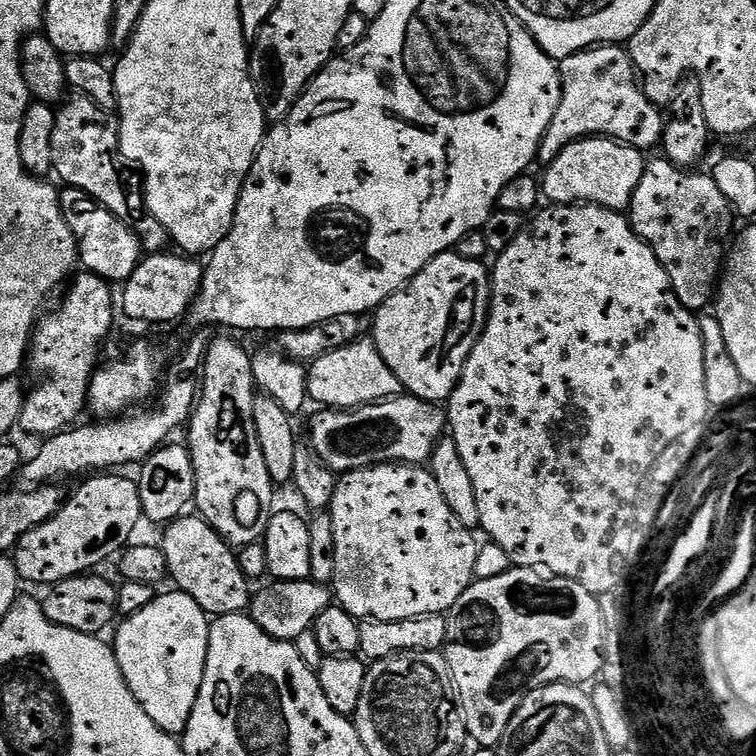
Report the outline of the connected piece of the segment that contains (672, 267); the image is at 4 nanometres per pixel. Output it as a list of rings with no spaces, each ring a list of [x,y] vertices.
[[[667,158],[659,159],[649,159],[645,163],[642,182],[638,182],[638,190],[634,190],[630,205],[630,223],[637,236],[654,250],[658,262],[670,278],[672,289],[676,291],[678,302],[682,302],[682,306],[686,306],[694,314],[700,314],[707,309],[704,308],[707,304],[709,307],[713,303],[717,294],[722,265],[726,260],[726,249],[734,236],[734,213],[726,198],[722,198],[722,190],[718,190],[711,175],[704,173],[703,176],[702,173],[696,172],[700,170],[689,170],[687,167],[673,164]]]

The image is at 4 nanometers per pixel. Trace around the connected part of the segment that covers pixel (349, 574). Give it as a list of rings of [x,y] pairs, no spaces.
[[[377,464],[375,468],[360,468],[356,472],[350,472],[339,477],[336,493],[332,499],[332,507],[330,515],[334,522],[334,578],[331,587],[334,589],[334,600],[339,607],[345,608],[347,612],[356,617],[361,622],[373,620],[379,622],[381,620],[409,620],[410,618],[418,618],[419,616],[438,616],[447,613],[454,606],[454,602],[458,602],[458,598],[462,598],[462,594],[474,582],[474,561],[478,558],[478,550],[480,544],[475,540],[473,529],[462,526],[462,522],[458,522],[458,518],[454,518],[454,510],[450,510],[450,506],[446,506],[446,498],[442,498],[442,490],[438,490],[438,482],[434,482],[431,471],[424,466],[413,466],[410,464]]]

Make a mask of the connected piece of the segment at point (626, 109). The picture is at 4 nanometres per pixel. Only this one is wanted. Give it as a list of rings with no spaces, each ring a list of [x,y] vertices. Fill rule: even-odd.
[[[608,42],[603,46],[585,48],[582,52],[576,52],[572,56],[563,57],[558,64],[560,70],[560,105],[546,130],[544,140],[540,143],[538,160],[541,165],[547,166],[562,154],[566,146],[570,146],[573,140],[587,140],[589,138],[611,138],[628,144],[632,148],[649,150],[661,143],[666,136],[666,119],[659,107],[646,98],[638,73],[632,67],[632,60],[628,56],[627,47],[617,46]]]

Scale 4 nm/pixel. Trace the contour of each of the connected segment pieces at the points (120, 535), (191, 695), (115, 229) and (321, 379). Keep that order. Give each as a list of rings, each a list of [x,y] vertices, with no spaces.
[[[96,474],[85,479],[85,484],[73,496],[71,493],[49,520],[20,537],[14,559],[25,585],[55,586],[71,576],[91,573],[133,539],[131,536],[142,524],[144,514],[140,486],[135,479],[127,480],[120,475],[124,474]]]
[[[171,590],[165,594],[157,595],[155,600],[146,606],[146,610],[138,610],[138,614],[121,619],[120,629],[116,632],[116,644],[114,651],[116,661],[124,675],[126,686],[130,694],[150,714],[150,718],[164,732],[172,736],[183,737],[186,726],[190,722],[190,714],[194,710],[194,702],[198,702],[198,694],[204,677],[206,666],[206,654],[208,653],[208,625],[210,617],[203,612],[190,598],[179,590]]]
[[[64,186],[59,189],[59,194],[60,209],[66,226],[70,226],[76,239],[78,260],[83,271],[93,272],[95,276],[100,276],[107,282],[128,280],[142,259],[140,239],[133,234],[130,226],[126,226],[126,222],[110,214],[106,206],[102,206],[82,190]]]
[[[368,338],[355,340],[353,344],[347,344],[338,350],[330,350],[330,354],[322,354],[322,358],[312,363],[307,371],[307,399],[328,410],[360,408],[363,404],[390,400],[402,392],[394,370],[390,370],[390,366],[382,362],[382,354],[378,354],[375,344]]]

